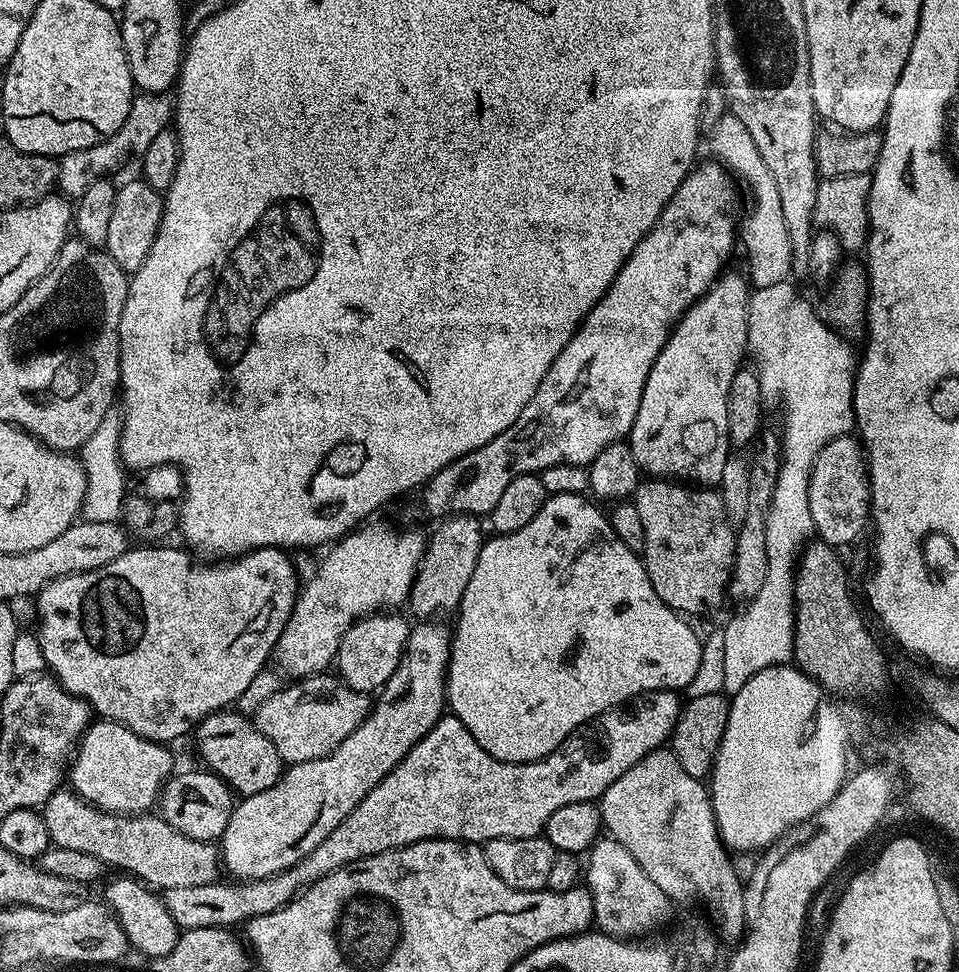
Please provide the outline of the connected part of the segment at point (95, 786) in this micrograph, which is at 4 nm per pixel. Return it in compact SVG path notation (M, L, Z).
M97 719L88 725L70 761L71 791L104 812L116 812L120 816L138 816L147 813L151 809L148 807L151 804L153 807L159 801L164 781L174 772L172 756L164 748L167 747L163 743L142 738L113 720Z

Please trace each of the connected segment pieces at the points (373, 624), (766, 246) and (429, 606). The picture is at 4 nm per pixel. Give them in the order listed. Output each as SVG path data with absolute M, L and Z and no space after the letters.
M377 614L366 616L350 626L350 630L340 640L340 649L334 661L339 679L355 692L365 694L379 693L384 683L398 670L404 649L408 646L410 624L400 614Z
M731 114L724 115L710 134L712 152L717 161L734 174L748 187L752 195L752 213L748 221L743 221L742 232L748 235L748 252L760 264L768 264L766 283L770 286L789 279L792 276L792 247L790 246L790 230L786 230L786 217L782 214L782 198L778 195L778 182L774 182L774 174L770 174L770 166L762 162L762 154L758 154L758 146L754 146L754 138L750 138L746 126Z
M453 514L441 519L427 537L424 557L420 560L420 569L416 572L416 580L412 584L412 592L408 595L408 604L420 622L432 622L447 612L455 613L462 602L462 594L466 594L466 586L474 575L474 566L478 566L478 554L482 550L486 533L480 529L481 521L475 516Z

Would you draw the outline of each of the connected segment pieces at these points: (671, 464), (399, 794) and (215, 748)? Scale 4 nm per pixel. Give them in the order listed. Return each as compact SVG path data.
M725 271L684 311L683 318L669 332L666 346L662 346L646 378L646 390L642 390L642 402L638 402L632 433L626 438L641 473L652 478L675 478L696 486L719 485L730 455L726 398L730 394L730 382L745 363L748 352L749 295L747 282L736 272Z
M645 692L627 704L619 704L617 708L606 710L588 720L581 728L573 730L549 756L525 764L502 762L486 754L486 750L482 750L482 746L474 742L474 734L470 734L470 730L462 726L457 716L445 714L412 747L406 758L402 758L402 762L398 762L398 766L394 766L394 770L390 770L390 774L386 774L386 778L382 778L382 782L378 782L378 786L374 786L374 790L370 790L370 794L362 798L360 805L326 839L318 842L318 846L314 846L310 854L306 854L306 858L265 880L227 882L228 884L217 882L206 886L163 890L162 899L166 910L170 910L170 918L174 918L176 927L181 930L228 930L233 927L231 924L243 925L255 916L265 916L286 906L314 882L367 856L392 852L396 848L405 848L408 844L417 844L423 840L467 840L483 845L498 838L539 836L554 810L562 810L562 806L570 806L570 802L599 801L600 795L614 782L618 782L618 778L622 778L622 774L626 774L630 766L637 764L646 754L668 744L680 717L682 700L678 697L676 692Z
M221 710L201 720L194 729L196 748L204 759L203 767L221 776L233 793L241 797L270 790L280 780L282 761L274 742L256 731L256 725L236 710Z

